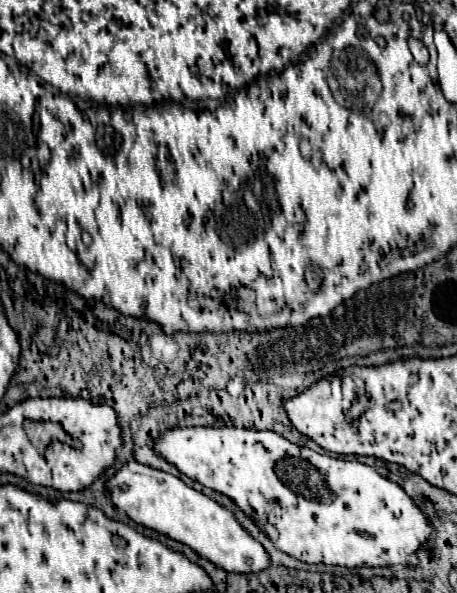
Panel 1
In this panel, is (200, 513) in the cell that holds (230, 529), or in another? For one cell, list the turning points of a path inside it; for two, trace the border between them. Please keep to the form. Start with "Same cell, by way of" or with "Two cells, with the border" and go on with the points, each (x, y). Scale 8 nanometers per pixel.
Same cell, by way of (226, 528)

